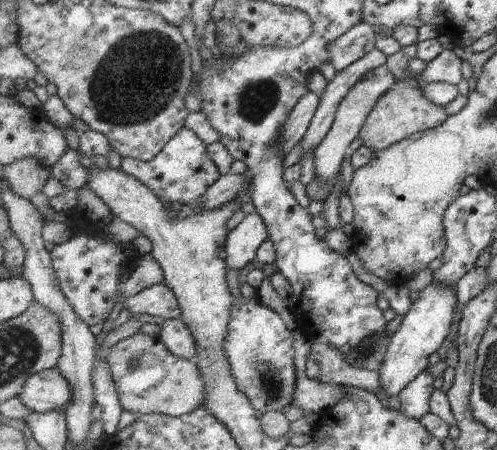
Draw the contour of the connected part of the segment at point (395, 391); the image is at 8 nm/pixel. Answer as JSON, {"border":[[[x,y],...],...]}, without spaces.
{"border":[[[432,281],[414,301],[413,308],[404,316],[402,325],[392,337],[381,374],[381,388],[387,396],[399,396],[412,380],[429,367],[429,356],[437,352],[449,336],[457,306],[456,286]]]}

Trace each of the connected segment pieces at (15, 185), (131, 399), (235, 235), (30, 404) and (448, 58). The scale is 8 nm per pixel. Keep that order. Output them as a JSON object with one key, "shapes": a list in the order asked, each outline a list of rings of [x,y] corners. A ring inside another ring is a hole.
{"shapes":[[[[21,158],[13,164],[2,166],[2,178],[23,198],[33,198],[43,192],[47,181],[52,177],[52,169],[43,166],[35,158]]],[[[137,333],[105,350],[105,354],[121,408],[136,417],[149,414],[180,417],[205,404],[205,382],[195,361],[177,356],[159,337]]],[[[250,213],[229,234],[225,246],[228,268],[241,270],[247,264],[256,264],[258,250],[269,239],[267,224],[259,213]]],[[[49,369],[39,374],[35,374],[27,380],[25,386],[23,386],[23,392],[16,398],[32,412],[55,412],[57,408],[59,410],[66,410],[73,398],[73,390],[71,390],[71,384],[68,380],[65,380],[65,376],[59,372],[59,369]]],[[[443,51],[435,60],[426,64],[419,76],[420,83],[447,82],[457,86],[461,82],[461,58],[453,51]]]]}

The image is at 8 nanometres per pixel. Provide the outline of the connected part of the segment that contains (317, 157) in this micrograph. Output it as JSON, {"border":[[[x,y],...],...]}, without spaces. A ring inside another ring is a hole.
{"border":[[[385,64],[364,74],[363,78],[345,96],[339,106],[339,110],[337,110],[337,116],[331,132],[327,134],[327,138],[319,144],[317,150],[314,152],[315,177],[319,178],[321,182],[331,182],[333,178],[339,176],[341,164],[343,164],[343,160],[347,156],[347,148],[351,146],[351,142],[363,130],[363,126],[365,126],[369,115],[373,112],[377,101],[397,84],[395,79],[393,74],[391,74],[391,70]]]}

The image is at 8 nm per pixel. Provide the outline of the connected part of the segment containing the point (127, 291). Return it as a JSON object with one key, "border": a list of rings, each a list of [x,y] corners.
{"border":[[[151,252],[139,257],[131,274],[119,285],[119,293],[124,298],[135,296],[150,286],[165,280],[164,270]]]}

